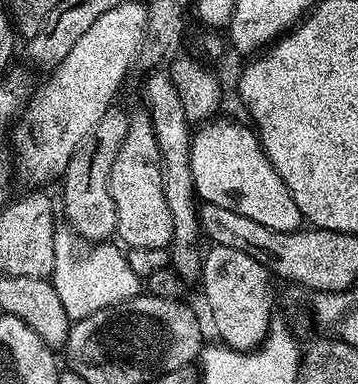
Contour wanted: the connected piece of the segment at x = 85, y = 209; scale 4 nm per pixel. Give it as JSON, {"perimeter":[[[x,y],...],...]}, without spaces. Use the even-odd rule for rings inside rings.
{"perimeter":[[[111,108],[100,116],[100,124],[96,124],[96,128],[92,128],[90,135],[76,148],[60,182],[62,198],[66,201],[60,206],[61,213],[62,210],[66,213],[65,225],[89,243],[105,243],[115,237],[118,229],[116,204],[110,191],[110,173],[130,127],[130,114],[118,109]]]}

